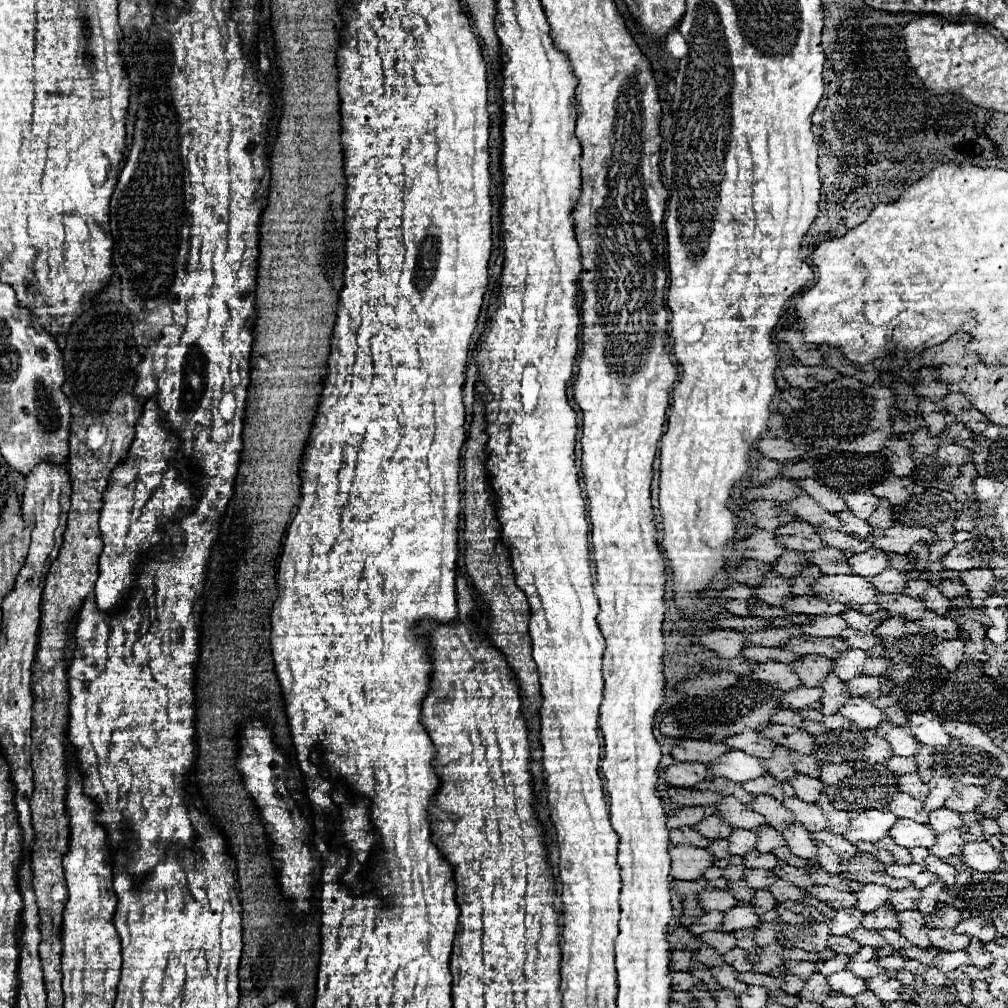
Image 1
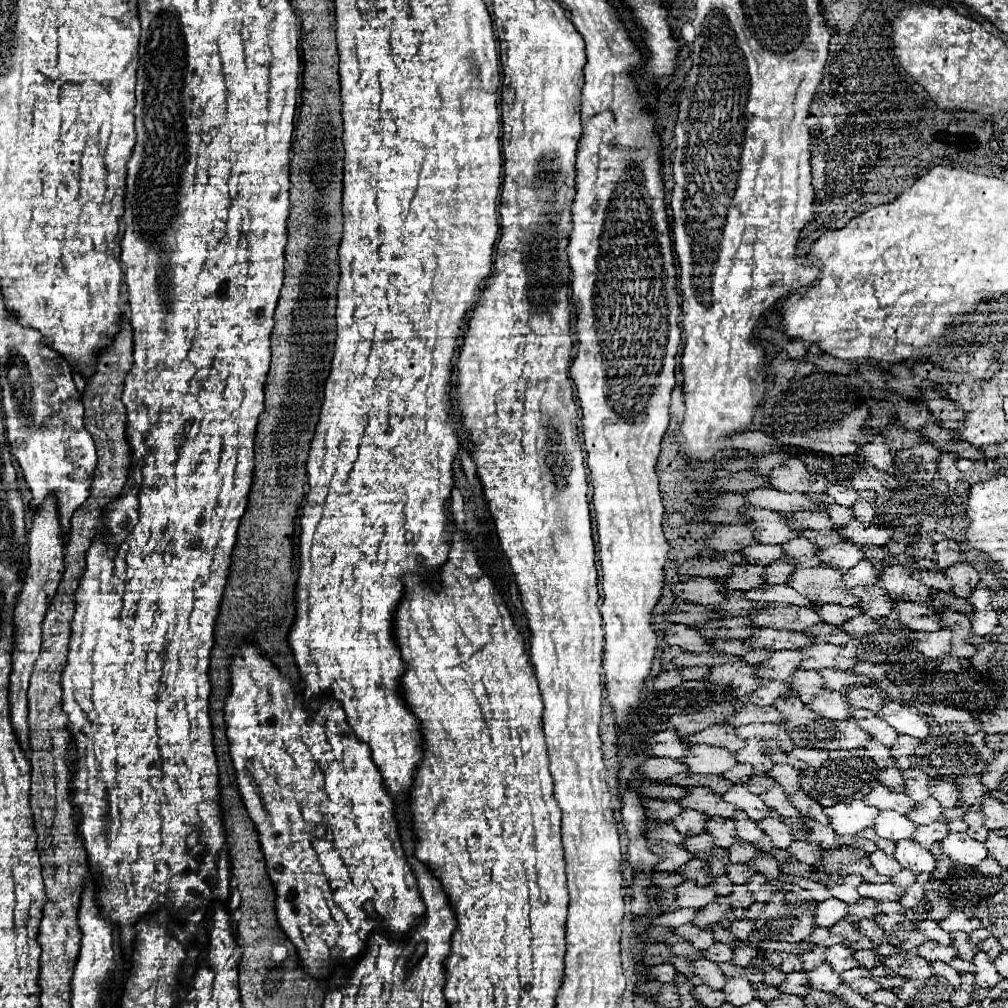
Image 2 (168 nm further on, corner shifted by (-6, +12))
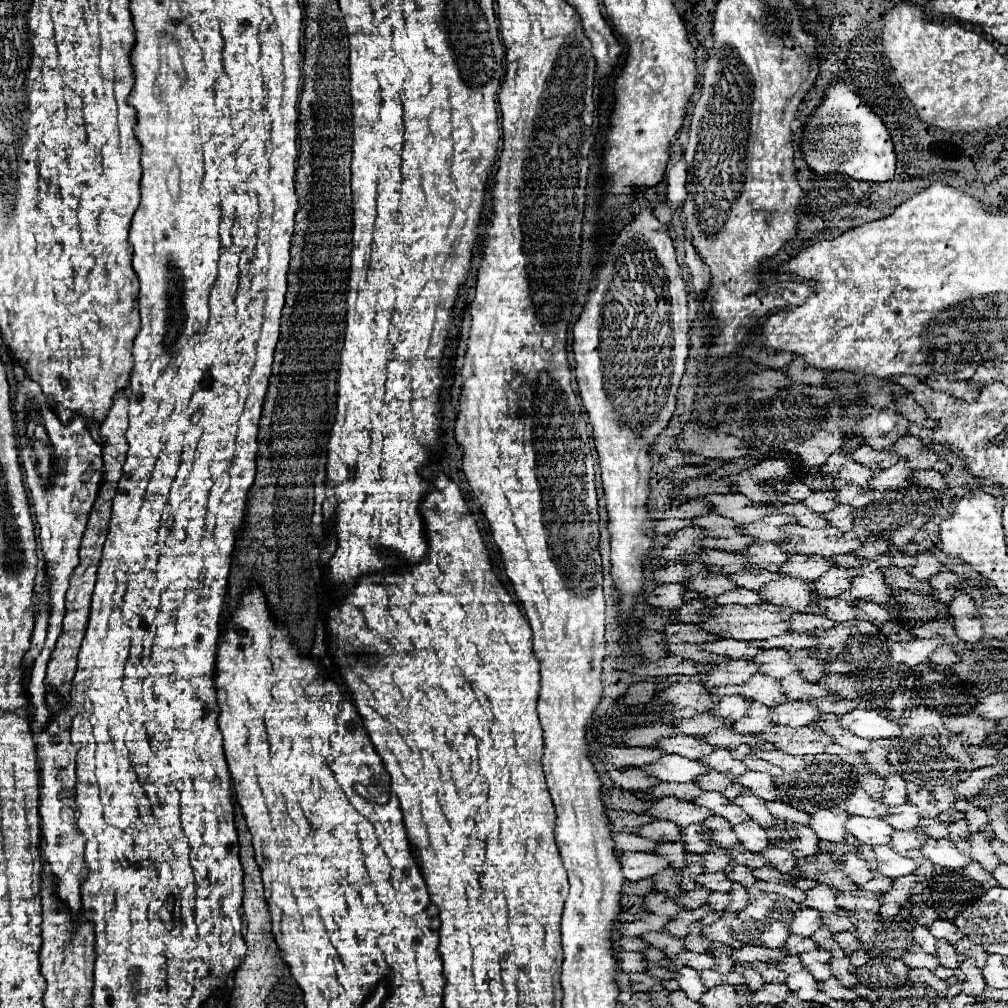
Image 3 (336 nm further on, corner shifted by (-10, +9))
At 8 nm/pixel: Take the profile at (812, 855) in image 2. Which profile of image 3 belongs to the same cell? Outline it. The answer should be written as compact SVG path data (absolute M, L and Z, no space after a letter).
M770 847L768 849L768 861L772 867L778 867L780 871L786 871L790 873L798 861L798 857L786 849L780 849L780 847Z

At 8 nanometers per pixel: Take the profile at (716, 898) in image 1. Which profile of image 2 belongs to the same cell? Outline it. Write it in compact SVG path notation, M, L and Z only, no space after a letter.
M686 880L676 886L674 890L678 908L702 908L708 902L714 902L718 896L712 892L710 886L696 886L694 882Z

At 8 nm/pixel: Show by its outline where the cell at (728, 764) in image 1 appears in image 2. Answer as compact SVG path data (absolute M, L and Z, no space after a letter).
M708 744L692 746L686 756L680 758L680 762L686 764L694 774L724 774L736 764L734 756L728 750Z

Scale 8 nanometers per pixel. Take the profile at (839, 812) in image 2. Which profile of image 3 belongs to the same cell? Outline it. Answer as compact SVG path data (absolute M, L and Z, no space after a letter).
M832 807L832 809L818 809L812 813L810 827L816 831L816 835L822 841L832 841L832 843L842 843L846 835L846 821L852 815L846 809Z

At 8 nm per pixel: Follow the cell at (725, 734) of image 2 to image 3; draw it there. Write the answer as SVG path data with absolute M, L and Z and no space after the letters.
M678 735L678 737L668 737L658 745L664 753L678 753L686 755L690 759L704 759L712 751L716 751L714 745L706 743L702 737L694 735Z

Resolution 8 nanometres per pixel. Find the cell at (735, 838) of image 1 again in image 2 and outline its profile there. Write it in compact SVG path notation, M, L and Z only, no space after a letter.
M708 818L706 820L706 832L714 836L714 844L720 848L730 848L736 842L736 834L734 834L734 822L732 820L716 820L716 818Z

